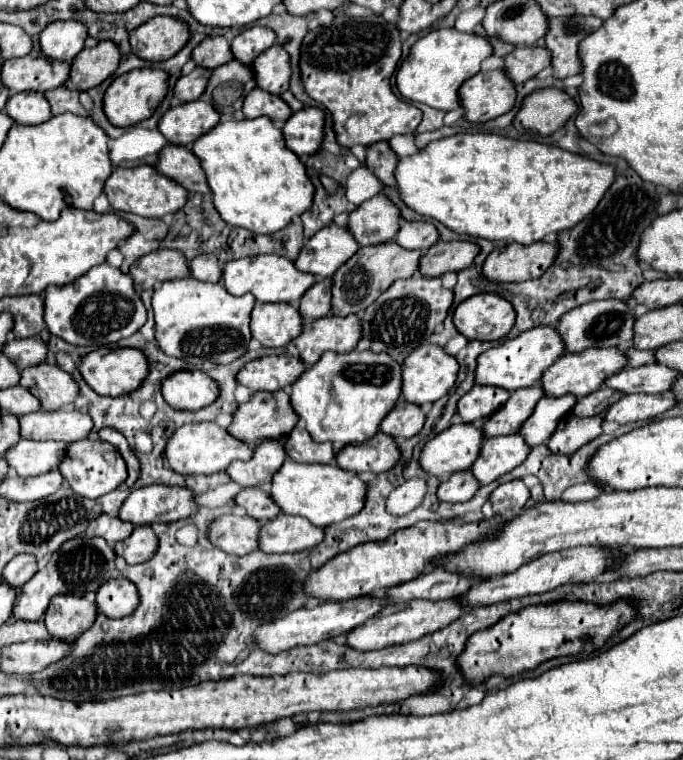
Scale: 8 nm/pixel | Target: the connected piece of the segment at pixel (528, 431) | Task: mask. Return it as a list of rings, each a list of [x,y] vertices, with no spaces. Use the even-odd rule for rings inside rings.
[[[543,397],[537,403],[533,415],[519,429],[519,435],[525,439],[525,443],[529,447],[547,443],[557,423],[571,411],[571,405],[575,405],[575,399],[577,397]]]

